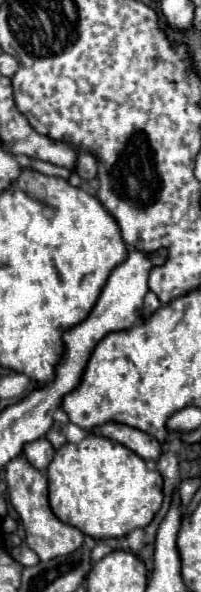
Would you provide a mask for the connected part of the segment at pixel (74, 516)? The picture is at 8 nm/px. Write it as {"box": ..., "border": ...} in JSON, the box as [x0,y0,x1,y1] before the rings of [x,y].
{"box":[46,433,162,539],"border":[[[90,433],[80,443],[64,443],[56,451],[46,473],[50,489],[50,507],[54,515],[72,527],[78,527],[84,535],[96,539],[120,539],[138,527],[146,527],[162,505],[162,475],[158,471],[150,471],[146,467],[146,461],[140,459],[134,451],[128,451],[128,447],[102,435]]]}

